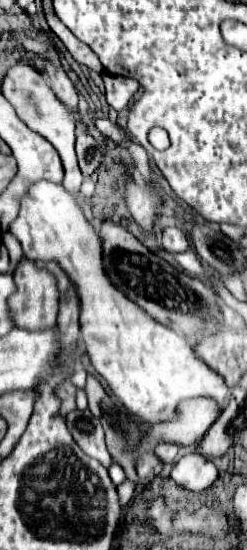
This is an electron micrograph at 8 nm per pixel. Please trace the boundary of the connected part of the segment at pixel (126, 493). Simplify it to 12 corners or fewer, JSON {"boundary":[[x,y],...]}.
{"boundary":[[130,480],[118,486],[120,504],[126,506],[130,502],[136,484]]}

